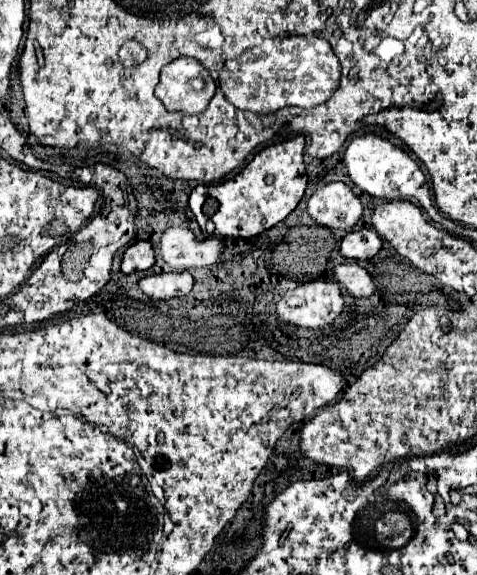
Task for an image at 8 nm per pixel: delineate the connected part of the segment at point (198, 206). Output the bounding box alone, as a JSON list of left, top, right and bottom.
[190,135,308,239]

